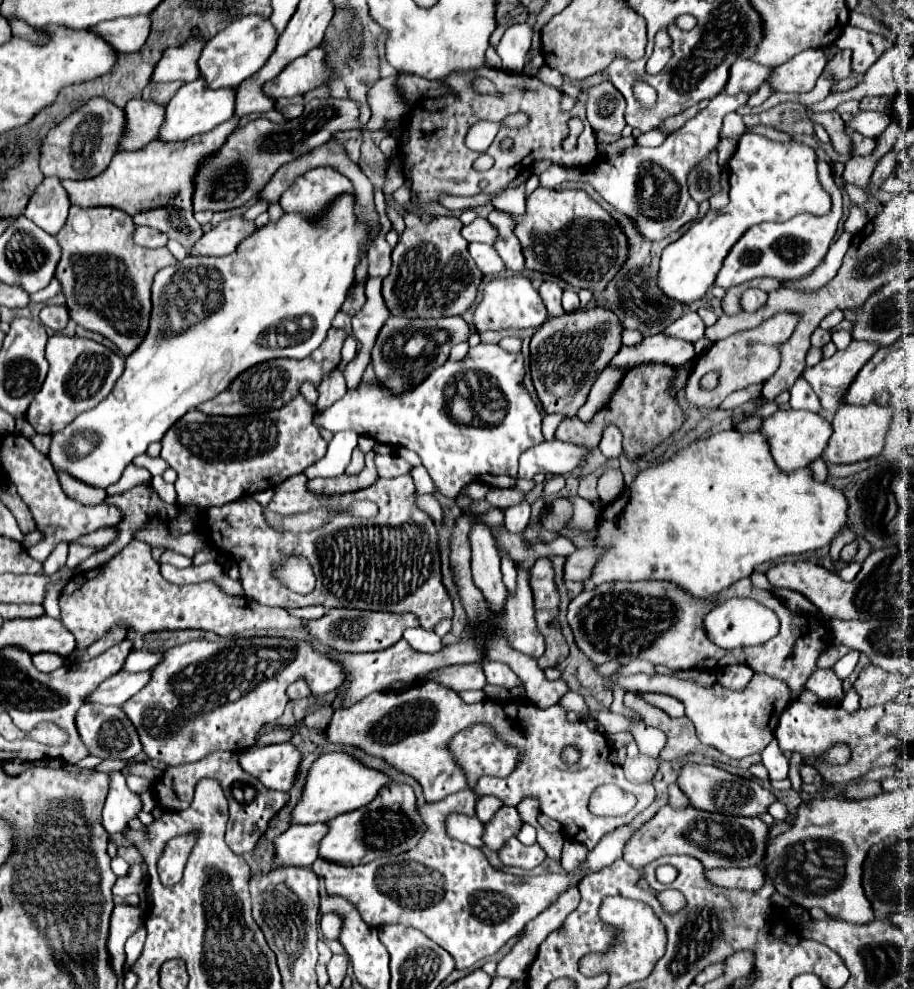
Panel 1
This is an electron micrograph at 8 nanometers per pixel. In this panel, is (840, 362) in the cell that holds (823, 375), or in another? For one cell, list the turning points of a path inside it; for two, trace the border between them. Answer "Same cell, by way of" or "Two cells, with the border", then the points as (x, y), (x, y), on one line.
Same cell, by way of (833, 377)

